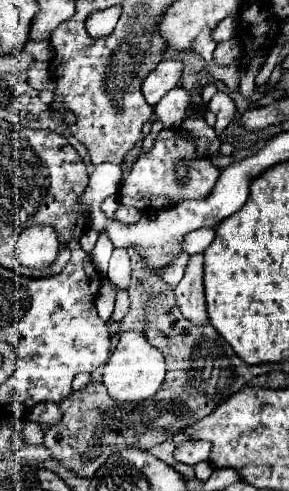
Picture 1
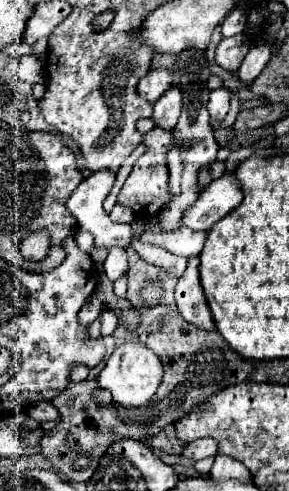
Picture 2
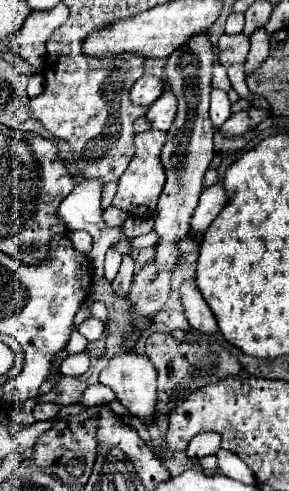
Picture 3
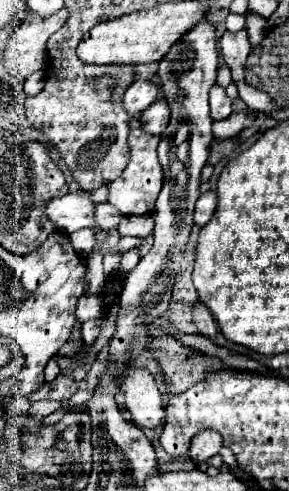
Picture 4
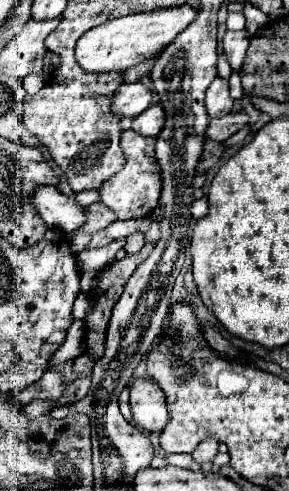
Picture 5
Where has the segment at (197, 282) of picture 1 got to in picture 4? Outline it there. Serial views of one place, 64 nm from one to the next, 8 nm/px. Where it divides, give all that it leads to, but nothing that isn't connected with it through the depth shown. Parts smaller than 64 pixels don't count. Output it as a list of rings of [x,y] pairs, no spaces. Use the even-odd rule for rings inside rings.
[[[196,302],[194,304],[194,310],[192,310],[192,318],[194,318],[194,324],[198,328],[198,334],[214,340],[214,316],[210,314],[210,310],[202,304],[202,302]]]

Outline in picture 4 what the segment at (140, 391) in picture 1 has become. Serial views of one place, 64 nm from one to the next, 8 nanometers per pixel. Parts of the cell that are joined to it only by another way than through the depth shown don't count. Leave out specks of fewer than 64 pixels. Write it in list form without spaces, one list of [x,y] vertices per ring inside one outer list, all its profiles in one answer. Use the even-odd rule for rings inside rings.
[[[128,366],[122,372],[124,382],[120,390],[126,396],[126,408],[140,428],[156,428],[164,416],[162,394],[150,370]]]

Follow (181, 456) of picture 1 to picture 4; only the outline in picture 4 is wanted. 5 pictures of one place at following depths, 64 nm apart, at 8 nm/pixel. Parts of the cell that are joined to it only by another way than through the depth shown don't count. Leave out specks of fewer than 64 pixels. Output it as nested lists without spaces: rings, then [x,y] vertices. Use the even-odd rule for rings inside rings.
[[[204,430],[192,438],[188,454],[194,462],[200,464],[200,462],[206,462],[210,456],[218,454],[220,448],[222,448],[222,436],[214,430]]]

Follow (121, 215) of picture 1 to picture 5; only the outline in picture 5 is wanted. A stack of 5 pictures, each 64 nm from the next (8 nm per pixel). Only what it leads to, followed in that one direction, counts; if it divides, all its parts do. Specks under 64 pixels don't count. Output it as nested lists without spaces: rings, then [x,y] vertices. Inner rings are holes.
[[[96,202],[96,204],[88,206],[88,222],[80,230],[88,232],[88,234],[94,234],[98,230],[104,230],[112,222],[116,222],[116,214],[110,212],[108,208],[104,208],[104,204]]]

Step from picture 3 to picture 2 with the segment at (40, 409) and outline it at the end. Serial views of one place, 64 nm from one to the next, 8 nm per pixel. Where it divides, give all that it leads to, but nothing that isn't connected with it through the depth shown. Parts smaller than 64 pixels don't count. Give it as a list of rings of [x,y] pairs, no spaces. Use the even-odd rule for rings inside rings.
[[[36,402],[30,408],[30,418],[38,420],[38,422],[50,422],[50,420],[56,420],[58,416],[60,416],[58,410],[50,402]]]

